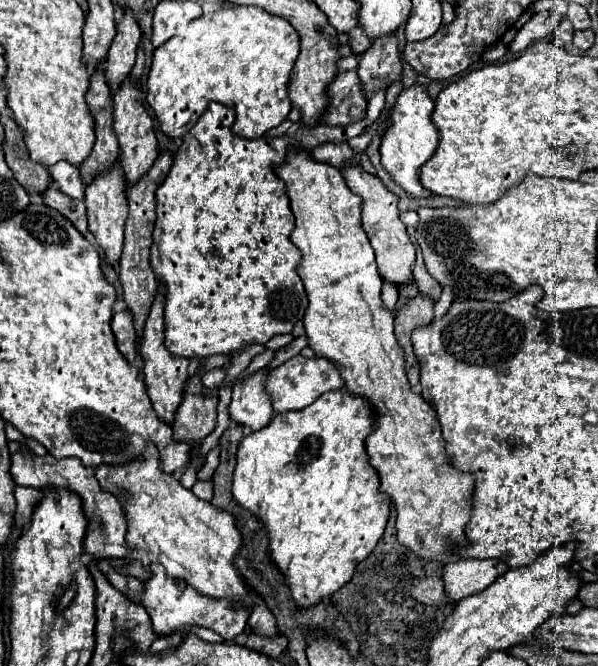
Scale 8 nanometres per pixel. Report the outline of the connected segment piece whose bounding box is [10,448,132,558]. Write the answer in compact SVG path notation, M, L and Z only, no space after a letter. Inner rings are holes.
M22 448L20 452L12 454L12 478L18 486L30 486L30 488L68 488L70 492L78 494L82 500L84 514L88 518L90 530L84 538L84 550L92 558L124 558L132 554L126 544L126 532L128 532L128 520L122 510L122 504L112 496L110 492L100 490L98 480L94 478L94 470L82 466L78 458L52 458L50 454L44 458L34 456L28 452L28 448Z

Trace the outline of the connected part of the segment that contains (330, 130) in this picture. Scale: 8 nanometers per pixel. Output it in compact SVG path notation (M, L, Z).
M386 88L372 94L372 106L368 118L352 126L327 126L320 128L296 128L284 136L262 136L256 140L244 140L232 132L236 114L232 108L210 102L200 122L184 136L182 146L174 156L174 164L166 176L166 182L156 190L156 226L152 244L152 268L160 284L166 286L166 346L178 356L212 356L230 354L246 348L252 342L266 344L278 334L292 332L296 320L306 312L308 300L302 278L296 274L302 252L290 242L294 230L294 214L286 196L286 184L278 178L276 166L286 162L286 150L292 144L306 148L320 146L324 142L346 142L352 136L362 134L380 116L386 102Z

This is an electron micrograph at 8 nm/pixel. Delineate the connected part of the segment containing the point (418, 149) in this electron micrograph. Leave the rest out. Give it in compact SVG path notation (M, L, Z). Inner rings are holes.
M414 84L402 90L392 110L390 128L382 136L382 144L380 144L380 158L384 170L392 176L392 180L398 186L402 186L414 198L432 198L432 192L428 192L420 182L420 168L434 156L436 146L440 144L440 132L432 124L432 112L434 112L434 102L430 100L430 96L422 86Z

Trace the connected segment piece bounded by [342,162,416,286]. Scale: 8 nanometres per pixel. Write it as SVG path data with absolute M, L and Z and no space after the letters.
M346 162L342 168L342 174L346 178L348 188L362 198L362 226L364 226L364 230L372 242L372 248L376 252L380 276L388 282L398 284L398 286L404 282L410 282L416 248L408 238L406 226L398 218L398 208L396 208L398 198L386 190L386 186L382 184L382 180L378 176L364 172L360 166L350 166L350 162Z

